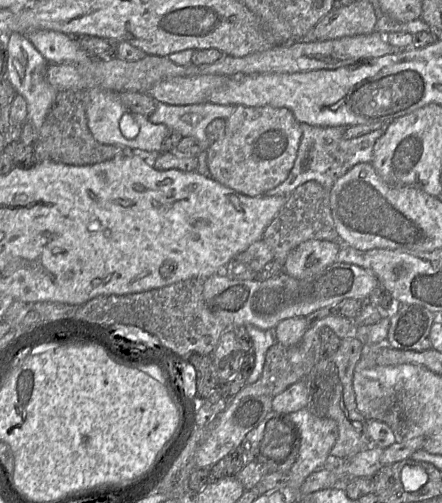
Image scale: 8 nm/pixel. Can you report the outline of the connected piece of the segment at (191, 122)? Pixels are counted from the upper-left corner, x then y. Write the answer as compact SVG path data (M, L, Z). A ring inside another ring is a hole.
M157 102L155 111L147 117L153 124L164 124L169 130L179 132L183 137L195 137L206 151L209 142L206 127L214 119L228 119L234 111L232 105L203 102L194 105L169 105Z

